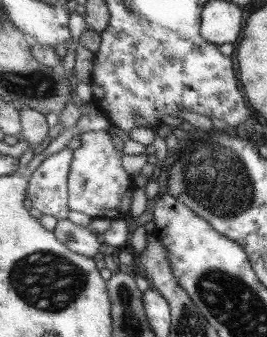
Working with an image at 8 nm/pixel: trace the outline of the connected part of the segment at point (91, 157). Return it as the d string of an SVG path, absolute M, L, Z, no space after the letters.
M105 130L81 134L81 146L74 150L68 174L68 207L83 212L92 219L111 218L119 220L127 215L133 196L133 182L129 172L121 166L121 153L115 150L111 136Z

